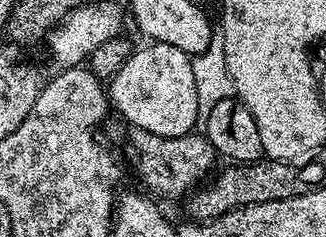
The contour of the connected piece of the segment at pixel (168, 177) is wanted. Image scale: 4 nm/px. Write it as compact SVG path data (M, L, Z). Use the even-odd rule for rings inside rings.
M131 126L124 132L127 141L127 158L139 178L152 190L156 199L186 199L211 173L211 166L217 161L217 155L206 135L192 132L181 136L155 135L137 126Z

